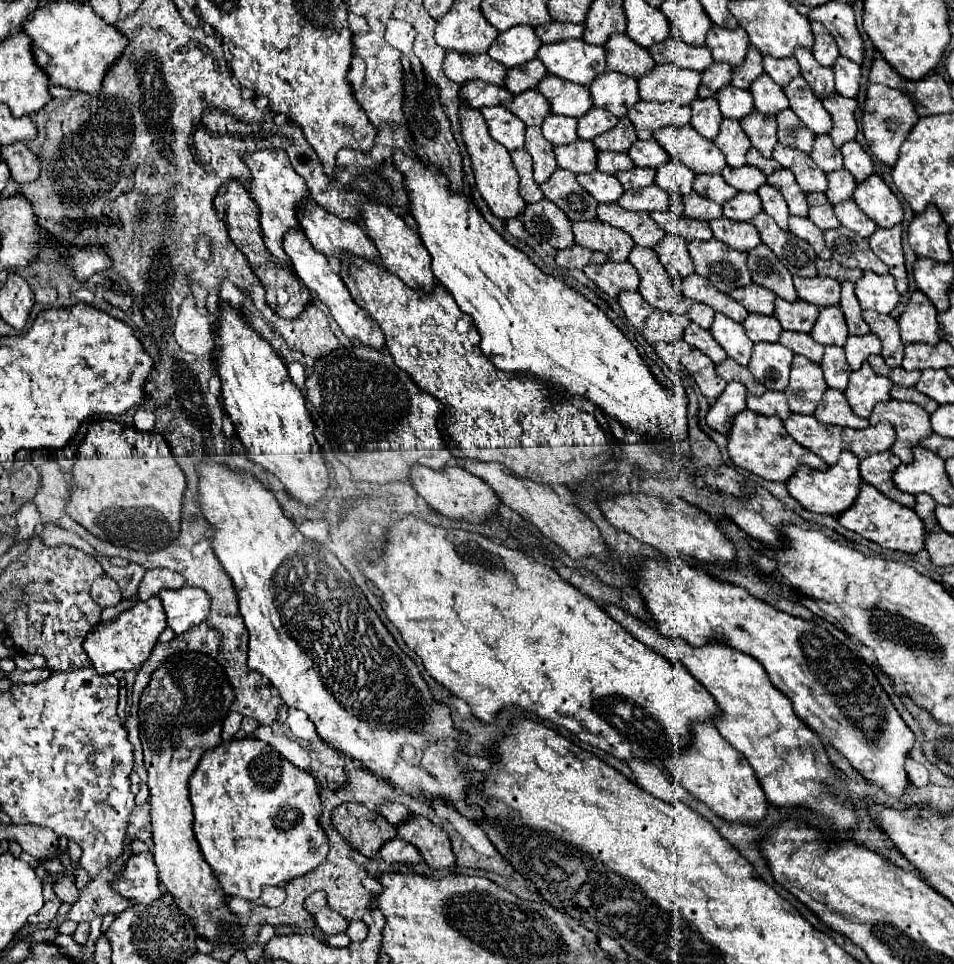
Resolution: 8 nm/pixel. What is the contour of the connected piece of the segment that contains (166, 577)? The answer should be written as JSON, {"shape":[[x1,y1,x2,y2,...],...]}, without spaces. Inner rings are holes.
{"shape":[[155,568,145,572,141,584,139,584,139,600,147,600,151,596,155,596,159,590,167,588,167,590,175,590,175,588,183,588,185,586,185,578,177,572,171,572,167,568]]}

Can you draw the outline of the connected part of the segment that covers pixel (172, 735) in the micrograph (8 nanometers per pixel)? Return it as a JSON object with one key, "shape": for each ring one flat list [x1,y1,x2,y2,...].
{"shape":[[179,652,171,660,163,662,161,668,151,676,149,686,145,688,139,704,139,730,145,754,145,768,149,772,149,802,151,802,151,824,153,824,153,856,159,876,159,886,169,892,183,914,187,914,195,926,199,938,209,940,213,946,239,944,245,938,241,920,227,908,227,894,223,894,213,870,203,860,203,854,197,846,193,834,193,806,189,800,189,778,195,772,201,756,207,750,213,750,221,742,221,724,231,712,231,684,227,682,225,670,207,654,201,652]]}

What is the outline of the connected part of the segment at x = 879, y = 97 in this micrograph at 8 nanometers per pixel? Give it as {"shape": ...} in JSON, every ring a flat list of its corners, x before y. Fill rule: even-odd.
{"shape":[[869,84,867,86,867,98,863,106,863,134,869,144,869,150,887,166,893,166,897,162,899,146,915,126,919,116,915,114,915,106,907,94,901,94,901,90,893,90,883,84]]}

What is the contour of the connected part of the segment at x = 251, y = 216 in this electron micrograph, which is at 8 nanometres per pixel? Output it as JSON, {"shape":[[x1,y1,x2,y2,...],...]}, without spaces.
{"shape":[[229,180,223,190,225,190,225,200,227,200,225,222,227,222,229,238,245,254,245,258,249,260,249,266,251,266,253,274,261,278,261,284,263,284,263,288,267,292,267,304,281,318,289,318,289,320,297,318,305,310,305,306,309,304,309,290,303,286,303,282,299,282,299,278,293,274,289,264,279,262,279,258,271,256,269,250,265,248,263,238,261,238,261,226,259,226,259,208,251,200,247,188,237,180]]}

